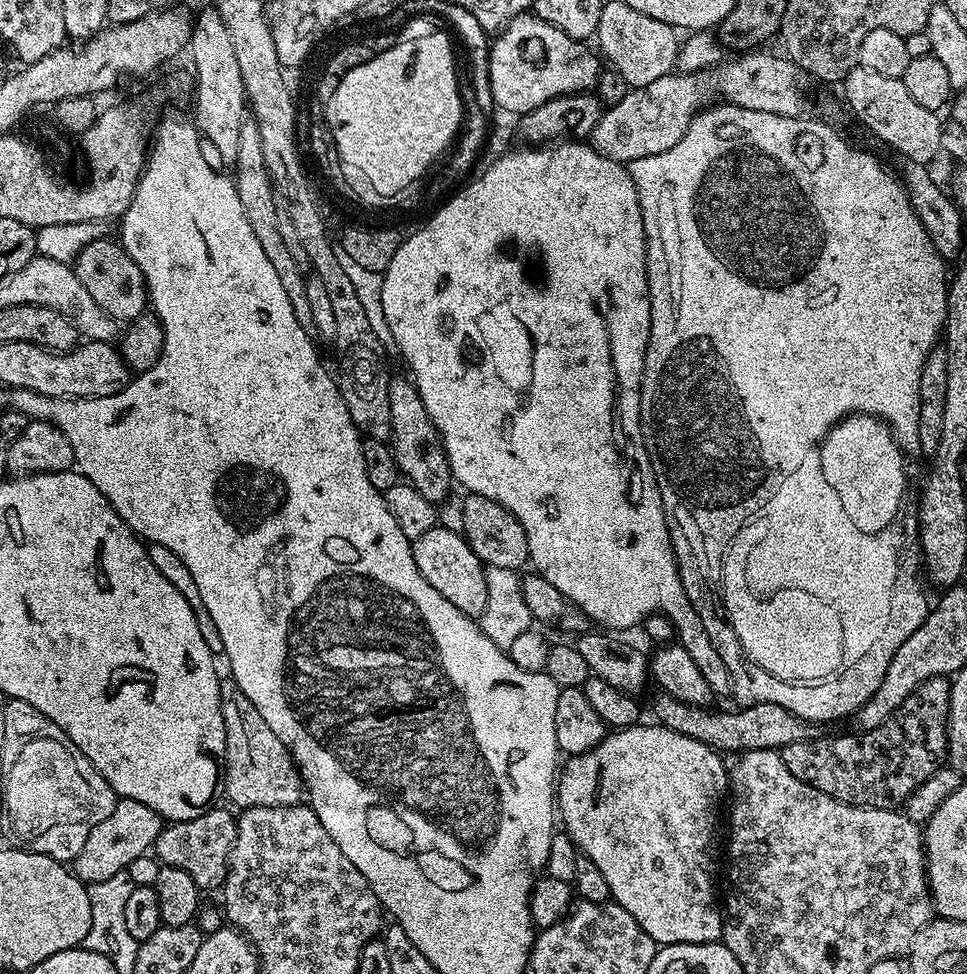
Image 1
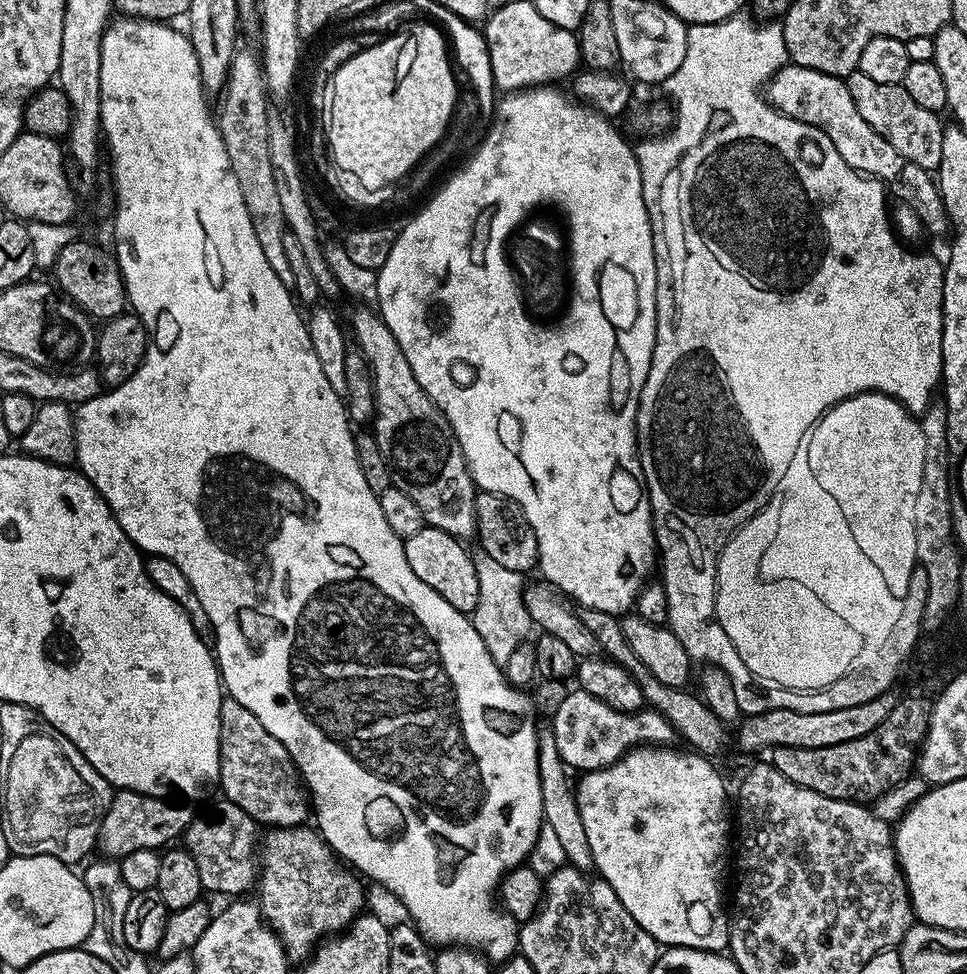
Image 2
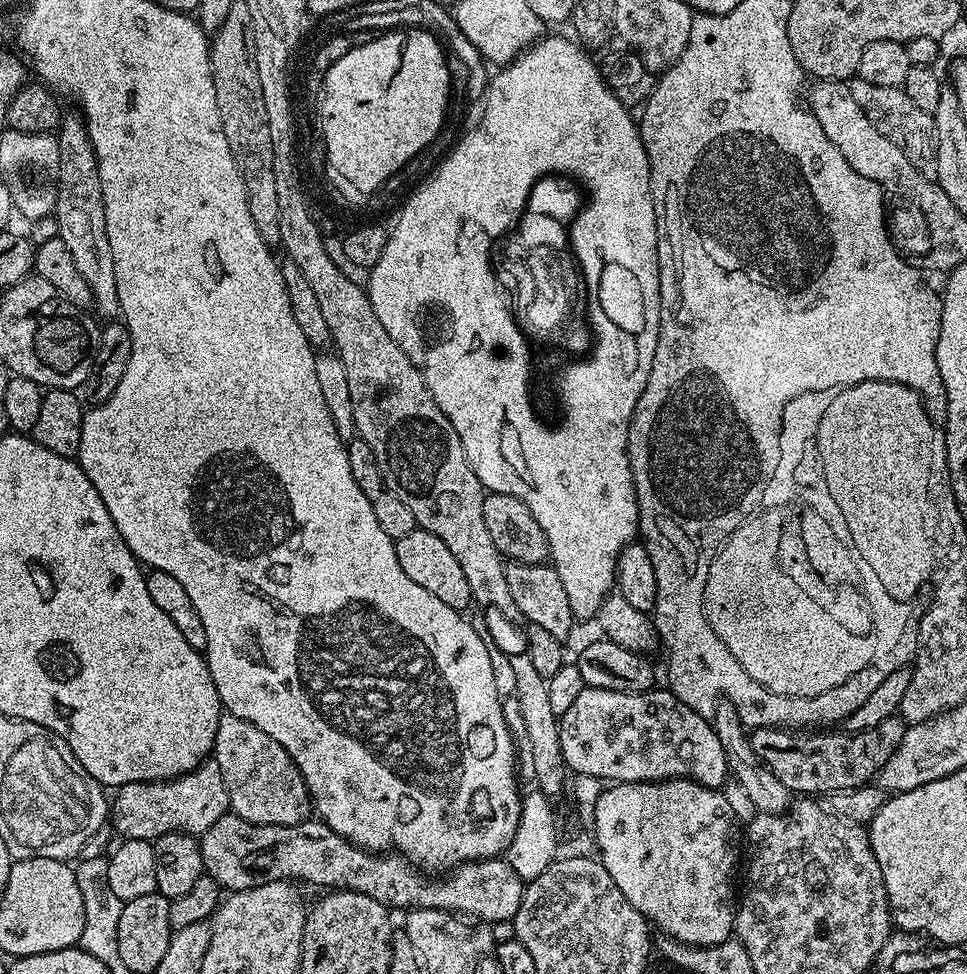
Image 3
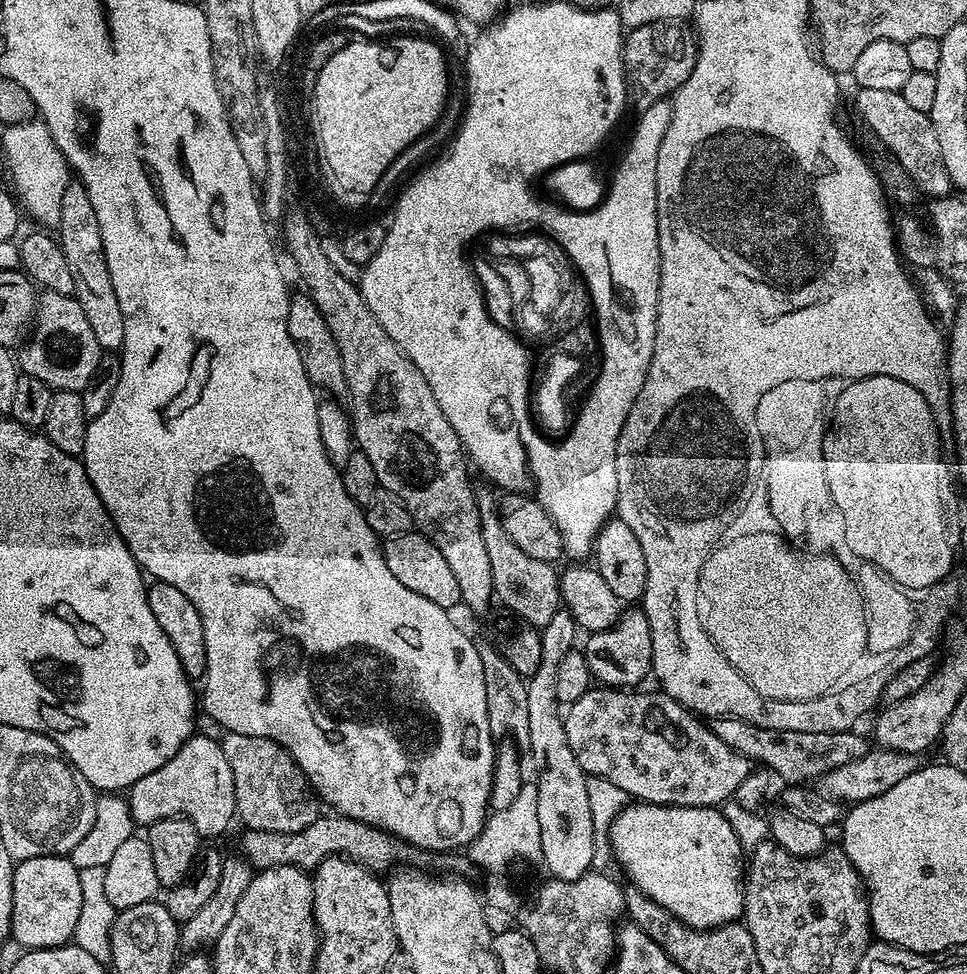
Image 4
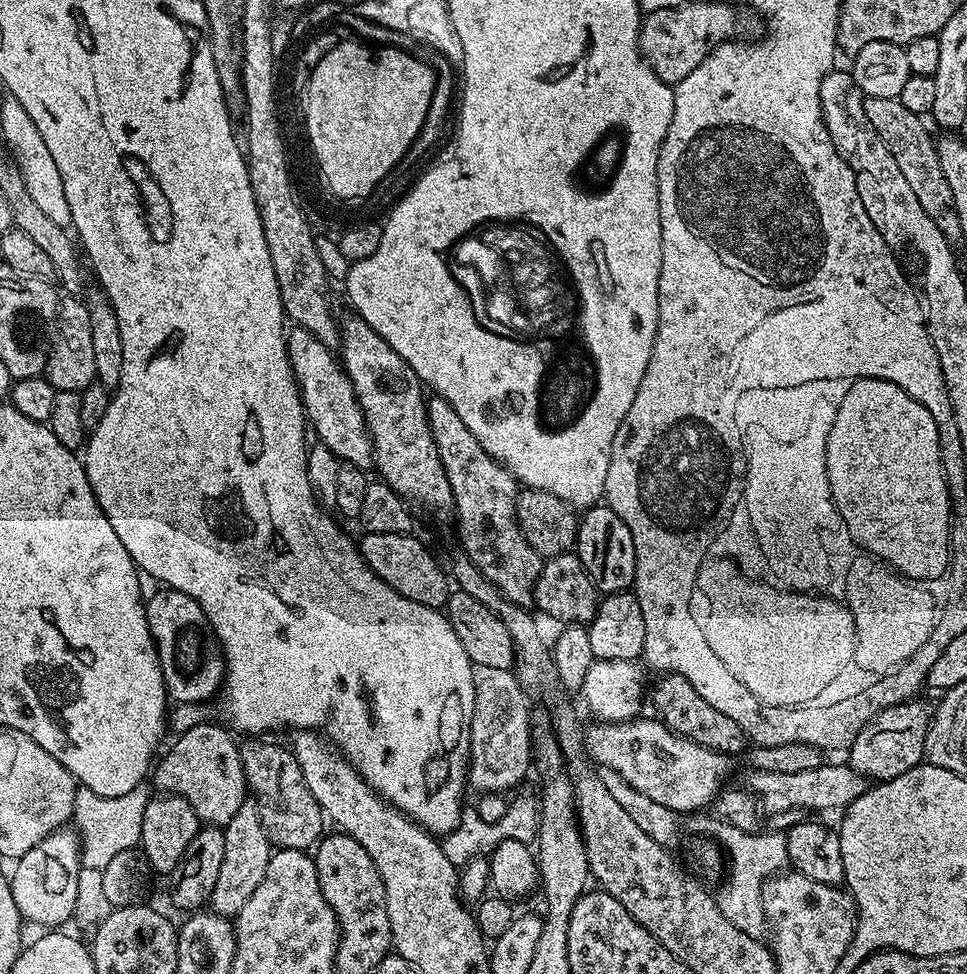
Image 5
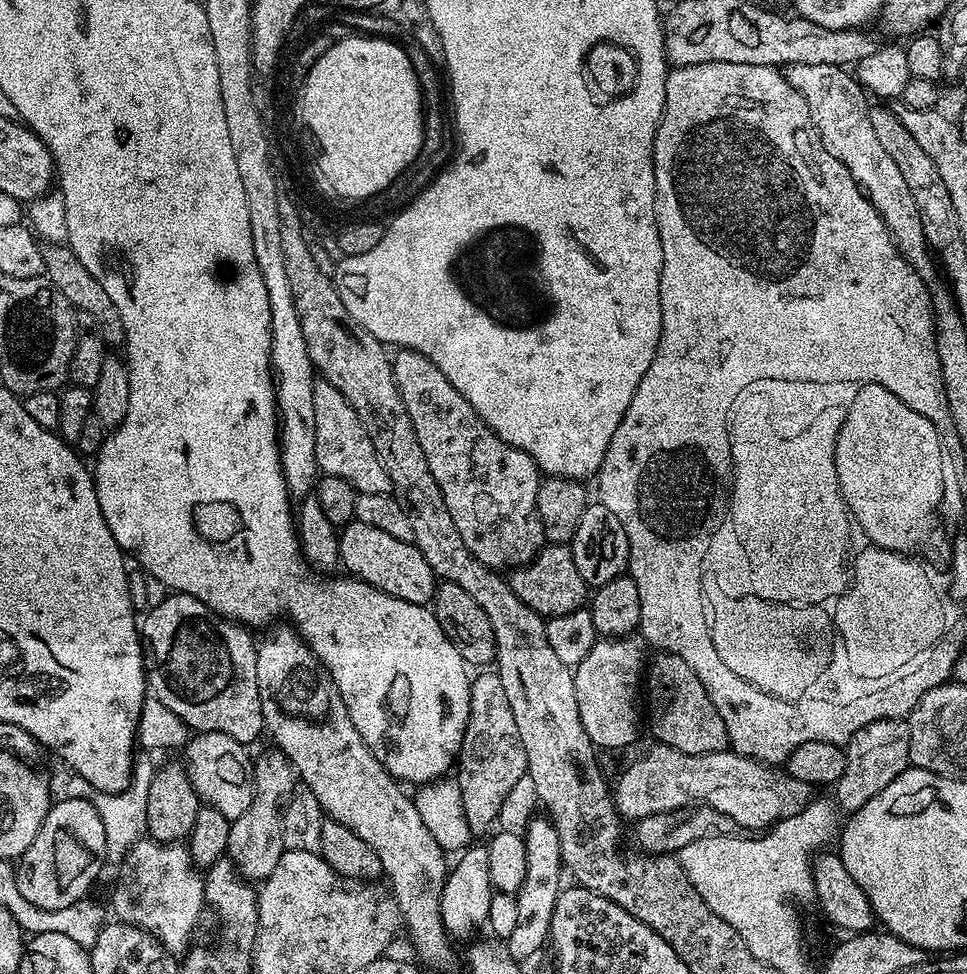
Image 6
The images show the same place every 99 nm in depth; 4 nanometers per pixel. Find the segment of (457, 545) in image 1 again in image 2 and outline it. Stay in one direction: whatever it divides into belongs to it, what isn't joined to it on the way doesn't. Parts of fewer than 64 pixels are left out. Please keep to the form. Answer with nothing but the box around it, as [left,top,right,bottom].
[404,526,478,614]

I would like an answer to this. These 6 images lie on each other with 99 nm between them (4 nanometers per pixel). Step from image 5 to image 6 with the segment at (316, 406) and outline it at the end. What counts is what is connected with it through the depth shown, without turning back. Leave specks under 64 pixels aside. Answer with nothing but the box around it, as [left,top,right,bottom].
[314,379,391,493]

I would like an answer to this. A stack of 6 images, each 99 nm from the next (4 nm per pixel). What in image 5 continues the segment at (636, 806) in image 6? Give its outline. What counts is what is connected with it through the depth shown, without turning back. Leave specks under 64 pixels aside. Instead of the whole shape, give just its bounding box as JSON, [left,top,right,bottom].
[743,762,870,813]

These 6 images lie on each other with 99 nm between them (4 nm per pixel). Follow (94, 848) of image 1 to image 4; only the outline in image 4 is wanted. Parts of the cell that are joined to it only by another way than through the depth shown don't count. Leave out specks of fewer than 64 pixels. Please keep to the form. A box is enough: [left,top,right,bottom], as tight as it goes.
[126,734,237,838]

